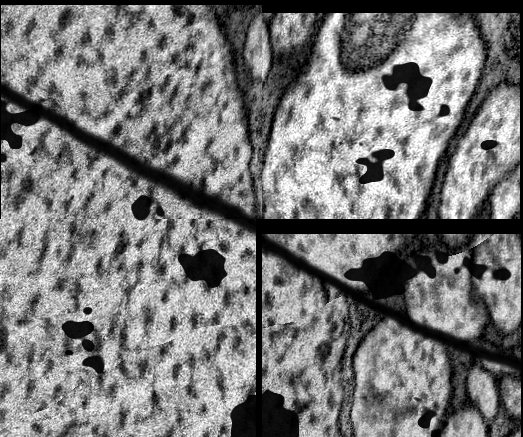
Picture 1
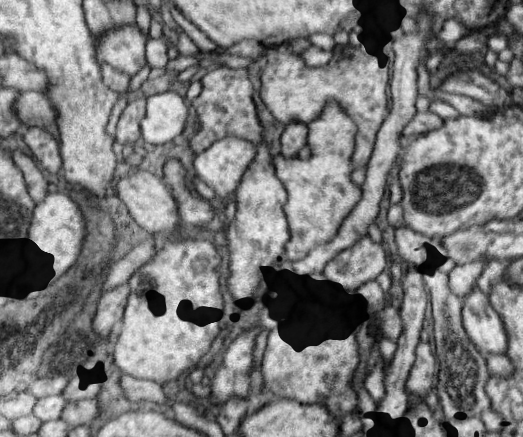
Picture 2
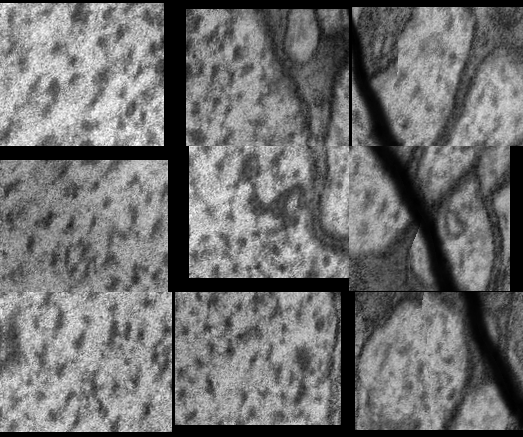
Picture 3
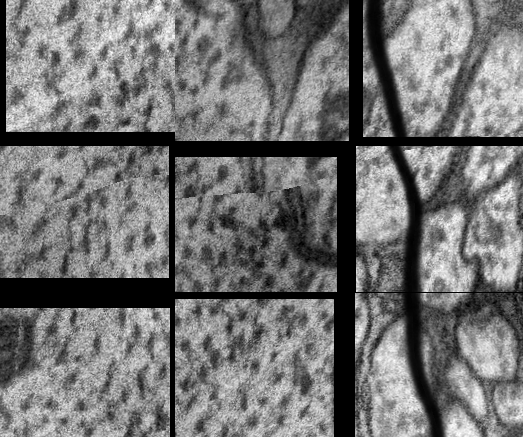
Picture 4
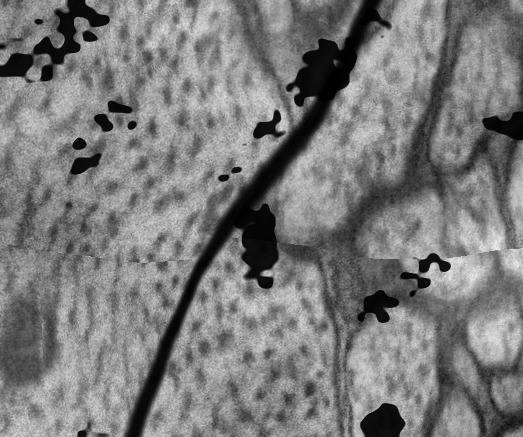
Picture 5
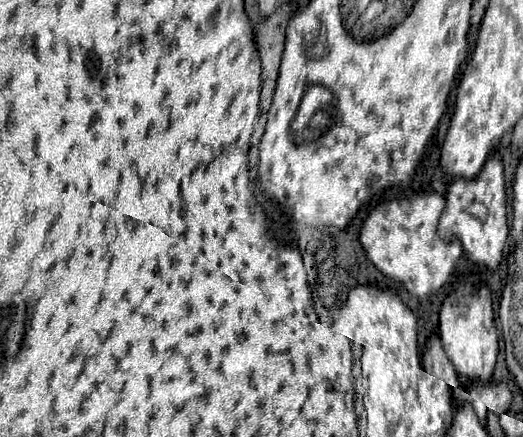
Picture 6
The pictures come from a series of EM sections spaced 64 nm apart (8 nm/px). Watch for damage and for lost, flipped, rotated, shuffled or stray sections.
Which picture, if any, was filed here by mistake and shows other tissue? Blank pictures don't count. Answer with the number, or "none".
2

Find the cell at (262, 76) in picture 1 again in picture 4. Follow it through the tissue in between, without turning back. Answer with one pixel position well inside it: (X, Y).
(277, 10)

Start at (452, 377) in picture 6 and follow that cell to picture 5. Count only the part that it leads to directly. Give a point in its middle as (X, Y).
(461, 369)

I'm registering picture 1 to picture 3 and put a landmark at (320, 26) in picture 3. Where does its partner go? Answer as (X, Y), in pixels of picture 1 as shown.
(272, 36)

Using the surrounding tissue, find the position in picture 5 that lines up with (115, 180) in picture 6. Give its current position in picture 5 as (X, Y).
(129, 196)

